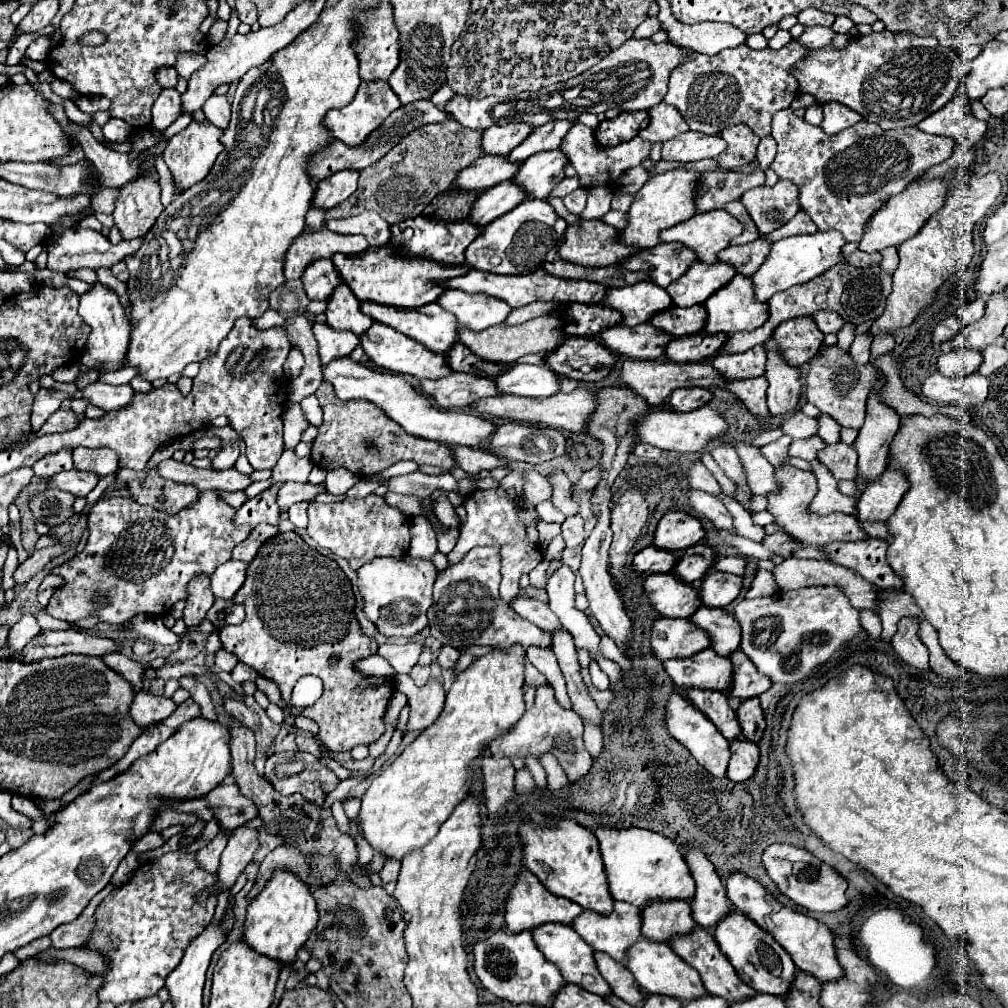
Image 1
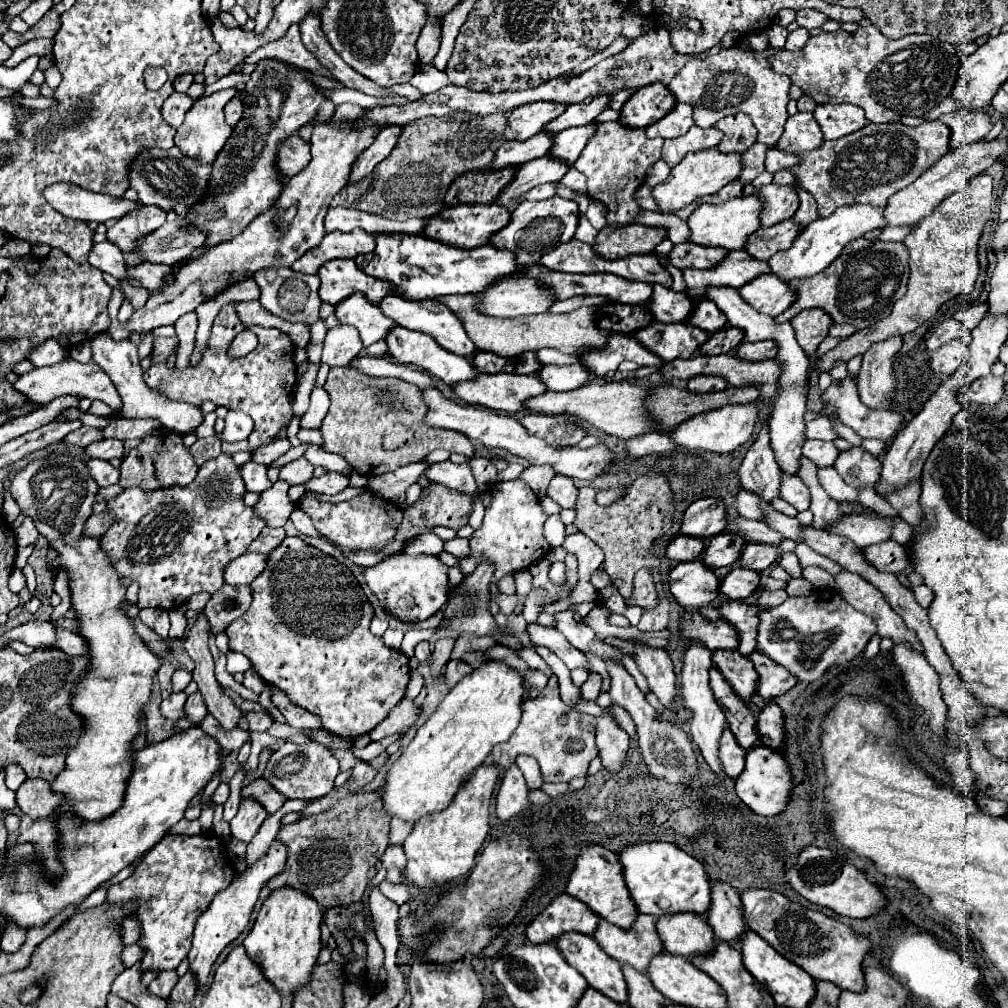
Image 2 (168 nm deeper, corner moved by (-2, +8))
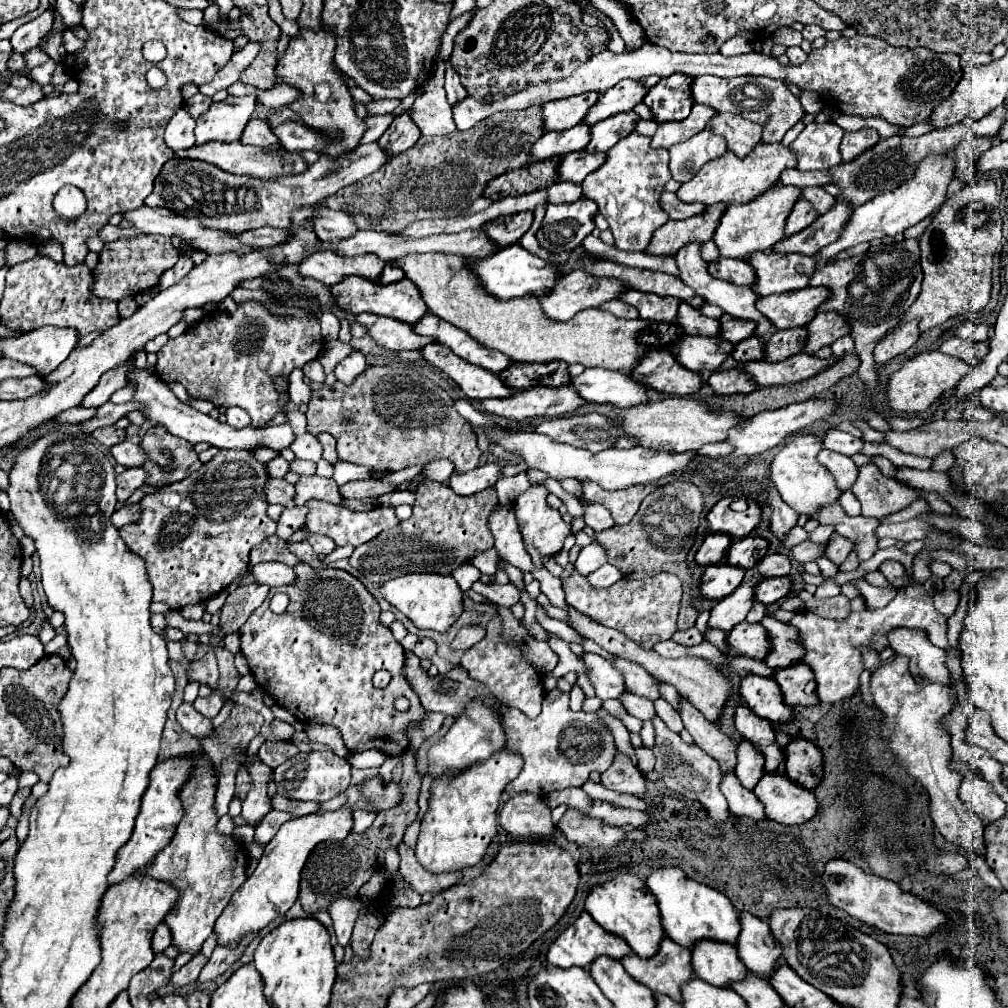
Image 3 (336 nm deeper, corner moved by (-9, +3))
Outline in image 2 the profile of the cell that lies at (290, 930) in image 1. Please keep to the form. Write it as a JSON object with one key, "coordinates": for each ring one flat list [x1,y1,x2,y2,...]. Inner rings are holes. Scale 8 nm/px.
{"coordinates":[[282,886,280,890,272,890,264,900,258,918,244,938,244,948,248,956,262,968,264,976,276,986,282,994,296,992,302,984,308,982,312,966,316,964,320,952,320,922,324,918,324,910,308,898,308,894,300,894,300,890,292,890,292,886]]}

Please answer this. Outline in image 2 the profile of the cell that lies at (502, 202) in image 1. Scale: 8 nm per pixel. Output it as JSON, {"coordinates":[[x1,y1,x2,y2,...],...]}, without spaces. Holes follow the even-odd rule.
{"coordinates":[[548,156,526,162,524,166,518,166,512,182,508,186,504,186,504,190,500,190,500,198,496,198,496,204,510,206,516,198,524,196,534,186,562,180,562,176,566,172,568,172,568,166,564,162,548,158]]}

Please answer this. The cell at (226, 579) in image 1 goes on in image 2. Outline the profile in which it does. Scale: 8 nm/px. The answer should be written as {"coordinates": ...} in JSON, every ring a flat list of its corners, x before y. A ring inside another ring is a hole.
{"coordinates":[[246,552,244,556,232,560,224,570,224,582,232,586,250,584,266,566,266,554]]}

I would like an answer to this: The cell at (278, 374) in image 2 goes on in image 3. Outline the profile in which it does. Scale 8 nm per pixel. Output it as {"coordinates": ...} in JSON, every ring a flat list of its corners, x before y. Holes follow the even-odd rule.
{"coordinates":[[245,301,237,303,237,311,231,315,221,315,221,311,207,313,197,327,189,327,185,333,181,333,175,339,169,339,163,349,157,353,157,377,163,381,177,381,181,383,189,395,201,397,211,401,217,407,241,407,245,409,255,427,265,427,275,413,285,411,285,405,289,399,279,399,279,393,273,385,275,375,291,375,295,367,303,367,307,361,313,361,323,351,325,341,321,337,319,329,319,317,315,311,307,315,307,319,291,317,291,315,277,315,271,313,263,303,259,301]]}

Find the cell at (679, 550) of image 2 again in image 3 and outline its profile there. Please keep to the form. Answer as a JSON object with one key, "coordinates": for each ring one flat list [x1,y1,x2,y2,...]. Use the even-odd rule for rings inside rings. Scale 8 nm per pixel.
{"coordinates":[[711,533,707,535,707,539,703,541,703,545,699,547,697,551,697,563,707,567,707,565,715,565,715,563,721,563,725,553,727,553,727,547,733,543,733,537,729,535,723,535,723,533]]}

